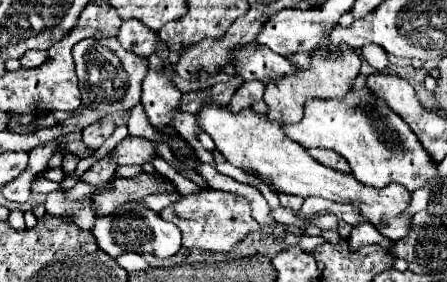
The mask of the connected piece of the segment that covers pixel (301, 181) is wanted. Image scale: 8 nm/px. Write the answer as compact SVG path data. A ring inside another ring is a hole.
M206 100L196 114L196 122L204 132L212 136L216 150L220 150L232 166L252 170L256 176L270 180L276 192L294 194L302 198L320 196L332 202L350 202L360 208L360 212L382 232L382 236L390 240L400 240L408 234L412 220L402 218L402 212L410 202L410 192L404 190L404 186L392 182L384 188L372 188L358 182L352 174L322 166L314 158L310 158L310 154L300 144L292 142L282 134L280 122L270 122L266 116L254 112L250 106L234 114L228 106Z

